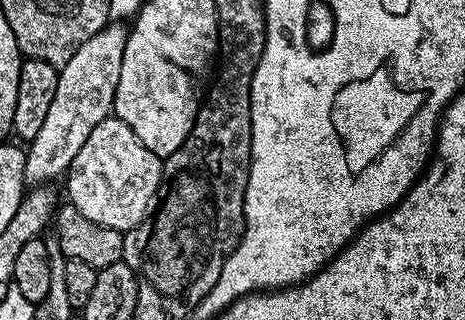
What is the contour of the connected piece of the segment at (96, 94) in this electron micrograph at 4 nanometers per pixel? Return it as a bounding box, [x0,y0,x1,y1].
[25,24,129,188]

